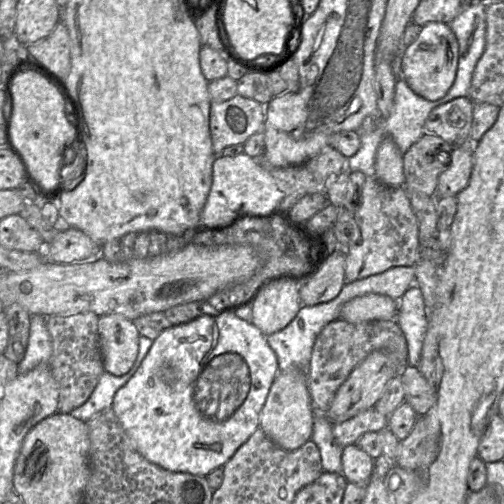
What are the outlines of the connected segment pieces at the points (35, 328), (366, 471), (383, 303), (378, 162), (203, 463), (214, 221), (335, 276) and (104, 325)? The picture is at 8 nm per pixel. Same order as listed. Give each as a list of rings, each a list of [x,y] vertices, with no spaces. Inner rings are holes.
[[[30,316],[29,340],[23,359],[18,363],[18,375],[27,373],[40,364],[48,364],[52,356],[52,341],[46,317]]]
[[[350,444],[342,449],[342,474],[347,482],[366,484],[373,475],[374,460],[357,444]]]
[[[366,294],[345,303],[339,319],[350,323],[396,320],[399,302],[386,295]]]
[[[388,136],[382,140],[377,148],[374,167],[374,177],[382,184],[389,187],[404,186],[403,153]]]
[[[224,310],[214,316],[201,315],[187,323],[172,325],[162,331],[153,340],[135,374],[115,393],[111,408],[134,448],[146,460],[172,472],[207,476],[213,470],[224,467],[237,450],[260,428],[260,413],[278,372],[277,357],[268,345],[266,336],[251,322],[239,319],[233,310]]]
[[[242,152],[238,156],[216,156],[213,163],[212,186],[200,216],[200,226],[209,231],[228,228],[244,217],[256,217],[276,211],[284,193],[270,173],[265,159],[254,159]]]
[[[337,250],[325,258],[319,269],[300,284],[302,306],[314,306],[335,299],[345,284],[345,250]]]
[[[120,314],[99,316],[98,336],[104,371],[116,376],[126,374],[139,348],[139,333],[133,320]]]

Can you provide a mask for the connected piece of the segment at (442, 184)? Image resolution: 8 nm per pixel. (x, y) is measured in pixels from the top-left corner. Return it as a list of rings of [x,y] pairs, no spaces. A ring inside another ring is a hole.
[[[473,145],[454,147],[438,177],[435,198],[456,196],[468,184],[473,168]]]

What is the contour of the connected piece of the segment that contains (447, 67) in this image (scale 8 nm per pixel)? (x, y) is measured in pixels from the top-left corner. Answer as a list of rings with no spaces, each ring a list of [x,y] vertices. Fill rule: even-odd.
[[[431,22],[424,25],[417,39],[403,48],[398,56],[398,70],[418,96],[436,101],[443,98],[455,80],[459,55],[459,43],[447,23]]]

